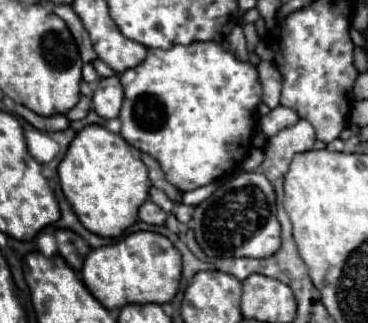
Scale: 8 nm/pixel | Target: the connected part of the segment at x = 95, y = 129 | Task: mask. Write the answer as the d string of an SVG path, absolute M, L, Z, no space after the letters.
M86 126L72 140L58 166L62 192L72 204L82 226L102 238L118 238L138 220L140 206L148 200L152 188L148 168L132 152L126 140L104 126Z

